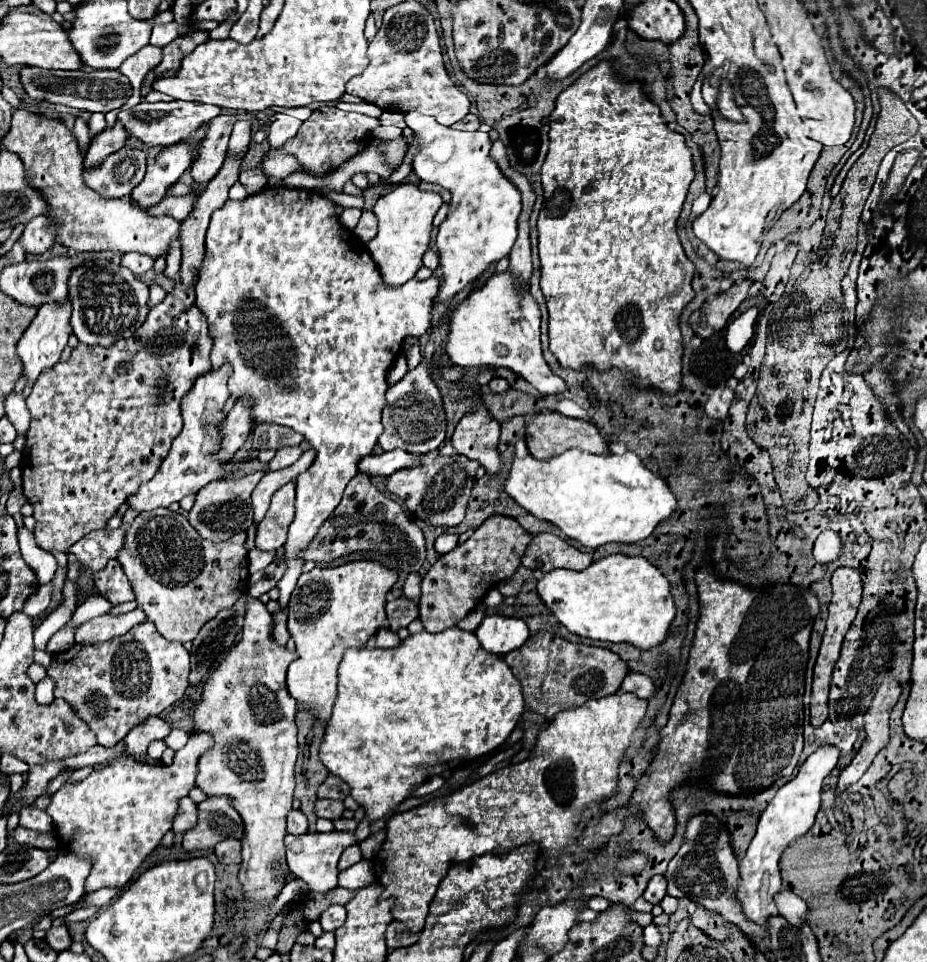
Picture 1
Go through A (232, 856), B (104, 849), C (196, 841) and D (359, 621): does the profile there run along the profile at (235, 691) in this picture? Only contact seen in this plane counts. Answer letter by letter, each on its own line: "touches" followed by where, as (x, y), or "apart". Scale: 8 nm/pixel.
A: touches (240, 852)
B: touches (204, 752)
C: touches (235, 810)
D: touches (285, 682)

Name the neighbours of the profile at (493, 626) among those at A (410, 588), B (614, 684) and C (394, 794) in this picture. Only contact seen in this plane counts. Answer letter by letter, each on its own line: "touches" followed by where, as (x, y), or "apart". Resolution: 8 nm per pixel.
A: apart
B: touches (519, 647)
C: touches (485, 648)

